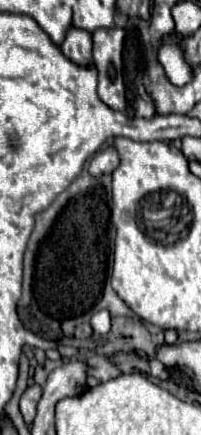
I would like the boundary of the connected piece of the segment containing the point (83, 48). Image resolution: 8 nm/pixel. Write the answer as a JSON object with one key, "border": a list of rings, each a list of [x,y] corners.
{"border":[[[71,27],[61,45],[61,51],[69,61],[87,67],[87,65],[91,65],[91,45],[93,45],[93,41],[87,31]]]}

